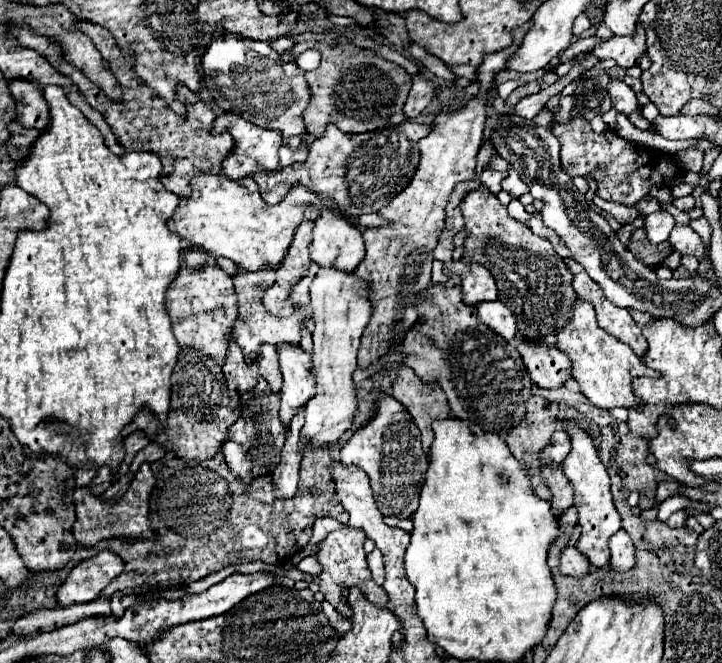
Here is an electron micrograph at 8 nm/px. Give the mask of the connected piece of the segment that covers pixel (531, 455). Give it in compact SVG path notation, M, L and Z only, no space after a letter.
M532 396L526 408L526 422L520 422L518 428L508 432L506 444L510 446L512 456L530 468L538 466L538 454L550 444L558 422L558 404Z

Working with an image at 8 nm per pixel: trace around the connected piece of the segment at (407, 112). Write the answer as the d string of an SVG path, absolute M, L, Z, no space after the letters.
M424 74L414 76L412 78L412 90L410 90L408 100L404 104L404 116L408 120L416 118L428 106L428 102L434 98L434 94L436 94L436 86Z

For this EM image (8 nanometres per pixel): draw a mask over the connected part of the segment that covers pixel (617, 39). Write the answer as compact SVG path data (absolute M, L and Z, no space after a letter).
M638 24L638 34L634 38L622 38L622 36L612 36L598 44L592 50L598 58L612 58L616 64L624 70L638 66L640 58L646 54L646 34L644 28Z

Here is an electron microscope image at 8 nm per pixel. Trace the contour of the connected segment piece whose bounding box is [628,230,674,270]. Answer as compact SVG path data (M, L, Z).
M634 230L632 232L632 238L628 242L628 250L640 260L644 262L646 266L650 268L660 268L660 264L666 260L666 256L670 256L674 250L672 250L672 244L666 242L666 244L652 244L644 230Z

